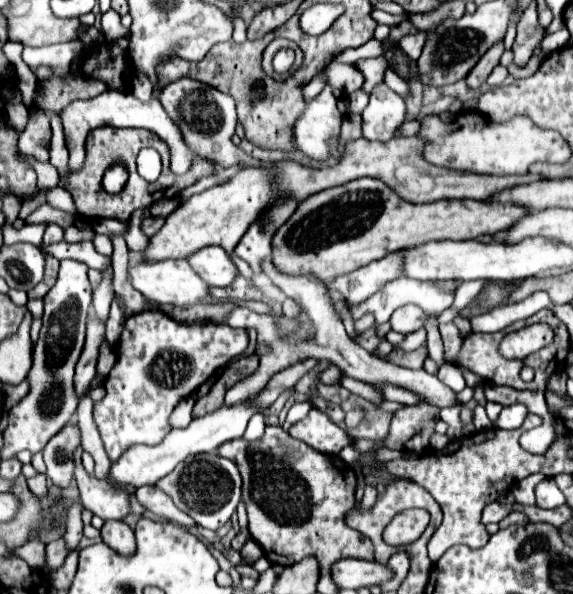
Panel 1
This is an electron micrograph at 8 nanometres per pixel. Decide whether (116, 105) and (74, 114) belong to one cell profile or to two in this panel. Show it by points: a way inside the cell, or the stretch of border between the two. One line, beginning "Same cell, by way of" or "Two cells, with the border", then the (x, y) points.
Same cell, by way of (95, 112)

